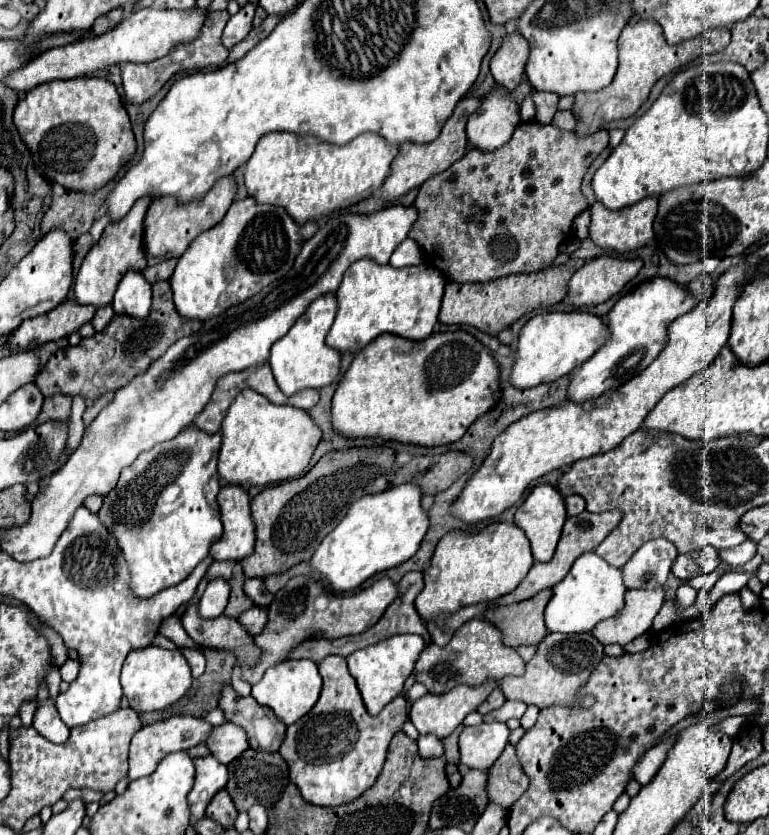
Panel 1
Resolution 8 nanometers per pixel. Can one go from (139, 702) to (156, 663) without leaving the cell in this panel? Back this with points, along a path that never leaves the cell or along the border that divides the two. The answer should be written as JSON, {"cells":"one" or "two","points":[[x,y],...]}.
{"cells":"one","points":[[152,684]]}

